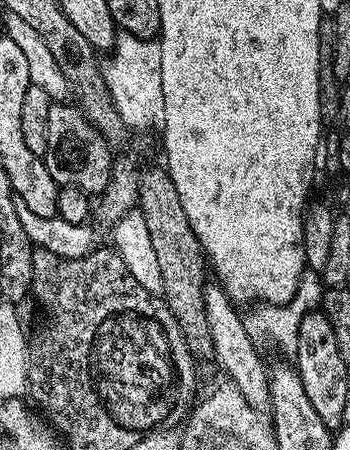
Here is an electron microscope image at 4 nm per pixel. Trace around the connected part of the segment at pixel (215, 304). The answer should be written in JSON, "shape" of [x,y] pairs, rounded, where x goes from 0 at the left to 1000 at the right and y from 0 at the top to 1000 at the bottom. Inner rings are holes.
{"shape":[[[594,631],[580,647],[586,709],[597,718],[597,736],[603,738],[609,793],[617,793],[637,809],[640,824],[660,836],[651,838],[657,853],[677,858],[689,873],[700,878],[700,887],[711,887],[711,896],[729,909],[760,911],[774,896],[769,842],[763,840],[766,809],[751,807],[734,758],[700,736],[674,671],[663,669],[660,658],[651,656],[634,631],[611,631]]]}

